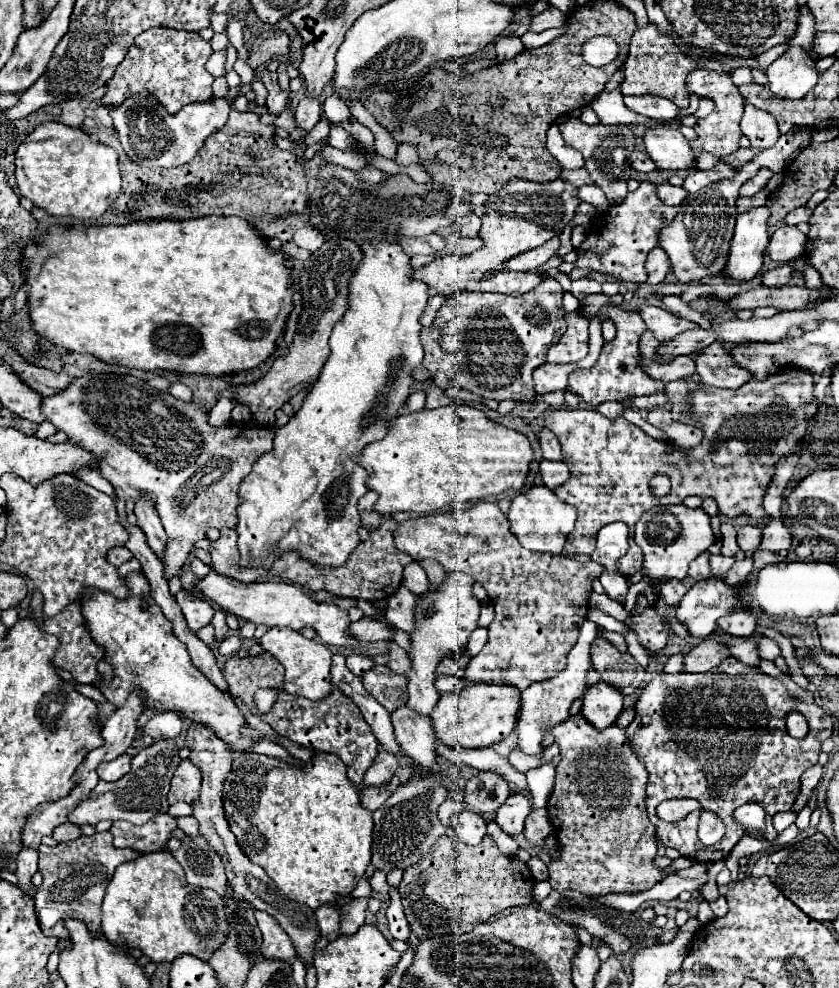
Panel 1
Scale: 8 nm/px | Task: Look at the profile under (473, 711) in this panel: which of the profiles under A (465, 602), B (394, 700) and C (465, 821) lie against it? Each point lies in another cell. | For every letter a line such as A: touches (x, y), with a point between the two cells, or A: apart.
A: touches (435, 705)
B: apart
C: apart

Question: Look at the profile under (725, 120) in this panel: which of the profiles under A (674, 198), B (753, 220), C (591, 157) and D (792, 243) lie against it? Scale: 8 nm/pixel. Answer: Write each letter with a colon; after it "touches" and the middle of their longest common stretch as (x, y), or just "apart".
A: apart
B: apart
C: apart
D: apart

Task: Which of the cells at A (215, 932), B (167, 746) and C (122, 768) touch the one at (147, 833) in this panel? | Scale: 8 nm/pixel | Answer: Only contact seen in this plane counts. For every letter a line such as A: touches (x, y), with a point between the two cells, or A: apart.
A: touches (152, 852)
B: touches (139, 824)
C: apart

